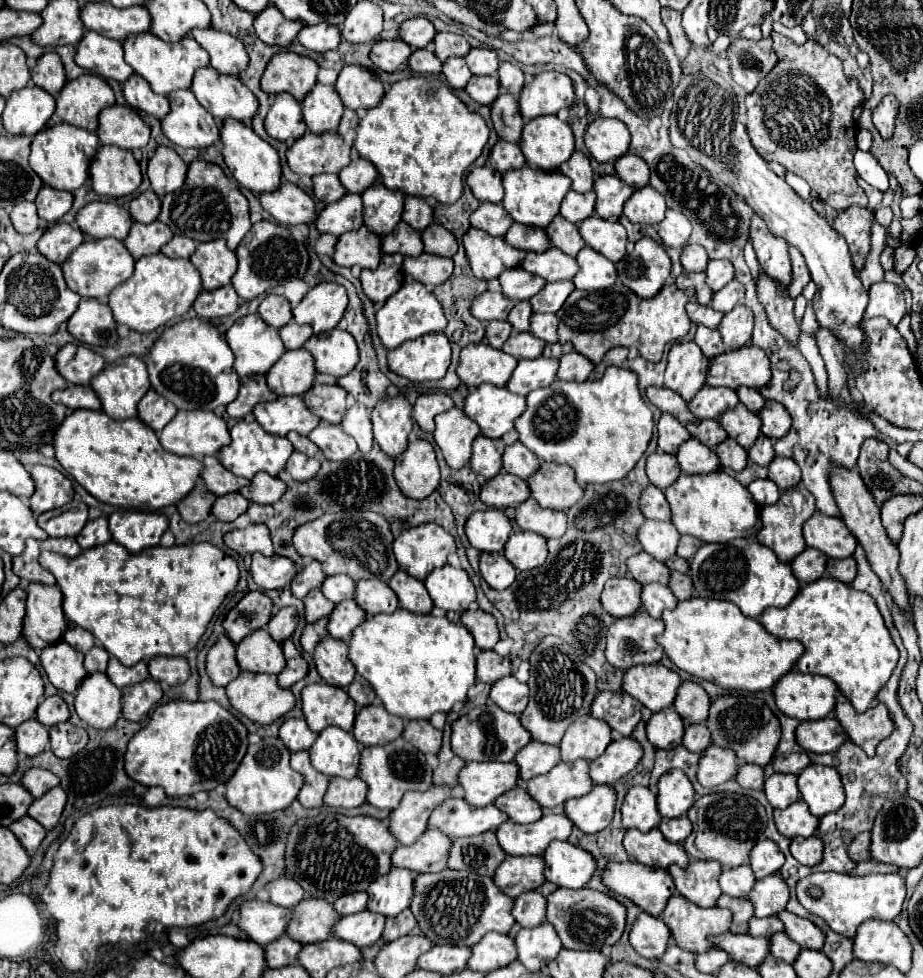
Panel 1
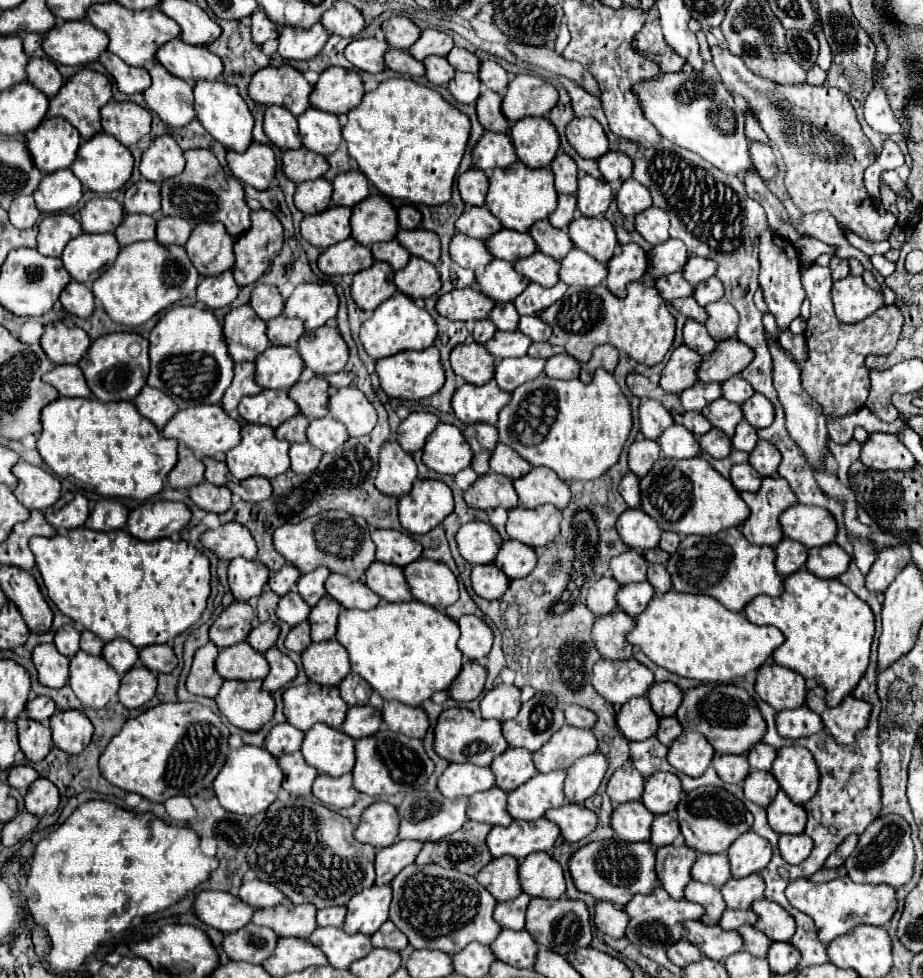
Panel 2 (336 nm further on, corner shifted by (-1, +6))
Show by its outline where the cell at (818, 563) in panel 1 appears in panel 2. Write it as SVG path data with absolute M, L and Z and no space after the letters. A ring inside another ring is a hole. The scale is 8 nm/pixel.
M784 538L776 546L776 570L782 578L798 572L804 568L808 558L808 548L800 542L794 542L792 538Z

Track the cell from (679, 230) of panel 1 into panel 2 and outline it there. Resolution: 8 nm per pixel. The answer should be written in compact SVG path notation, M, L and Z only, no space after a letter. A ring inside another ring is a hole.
M648 208L642 214L636 216L636 230L652 244L662 244L666 242L668 236L668 228L670 228L670 220L666 218L666 210L662 208Z

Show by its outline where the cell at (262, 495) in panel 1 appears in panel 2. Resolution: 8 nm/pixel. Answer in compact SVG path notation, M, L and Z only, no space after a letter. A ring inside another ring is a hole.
M252 476L238 484L228 484L228 486L234 494L238 494L246 502L262 502L262 500L270 498L270 494L272 494L270 480L262 478L262 476Z

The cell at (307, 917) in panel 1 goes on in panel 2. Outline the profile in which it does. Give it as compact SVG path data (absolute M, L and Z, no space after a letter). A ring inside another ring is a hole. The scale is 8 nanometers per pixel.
M284 898L284 902L274 908L256 910L252 922L272 928L278 936L308 938L316 928L316 906L292 904L288 898Z

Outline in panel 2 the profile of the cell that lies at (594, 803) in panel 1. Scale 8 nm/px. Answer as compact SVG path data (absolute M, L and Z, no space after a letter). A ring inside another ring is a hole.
M564 804L560 808L548 810L546 818L560 826L560 834L568 842L578 842L586 838L590 832L594 832L598 824L596 812L580 806L580 804Z

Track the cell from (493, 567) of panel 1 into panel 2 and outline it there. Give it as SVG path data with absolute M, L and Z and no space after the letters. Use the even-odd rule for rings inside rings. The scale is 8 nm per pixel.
M486 564L486 566L474 566L472 568L472 588L478 596L486 600L498 600L508 588L508 578L498 570L498 566Z

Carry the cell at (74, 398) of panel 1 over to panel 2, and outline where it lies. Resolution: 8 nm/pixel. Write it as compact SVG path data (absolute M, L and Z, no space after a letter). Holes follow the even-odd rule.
M56 366L52 372L44 374L44 382L52 384L60 396L80 396L90 398L90 388L86 386L86 378L78 366Z

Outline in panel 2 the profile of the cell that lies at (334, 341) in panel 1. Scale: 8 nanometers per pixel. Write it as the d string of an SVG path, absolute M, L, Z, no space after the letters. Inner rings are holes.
M322 326L314 332L302 334L298 340L298 352L304 364L318 376L328 376L344 370L350 356L340 330L334 326Z

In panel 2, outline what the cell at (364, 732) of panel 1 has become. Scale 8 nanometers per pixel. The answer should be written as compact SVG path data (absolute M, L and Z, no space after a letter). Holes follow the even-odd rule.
M366 704L366 706L352 706L348 710L342 730L352 738L360 740L366 736L374 736L380 730L380 726L382 726L382 712Z

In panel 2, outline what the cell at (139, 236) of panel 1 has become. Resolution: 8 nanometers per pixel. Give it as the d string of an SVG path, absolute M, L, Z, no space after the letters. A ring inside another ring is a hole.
M130 214L122 220L114 234L120 246L128 246L140 240L152 240L156 236L156 220L146 214Z

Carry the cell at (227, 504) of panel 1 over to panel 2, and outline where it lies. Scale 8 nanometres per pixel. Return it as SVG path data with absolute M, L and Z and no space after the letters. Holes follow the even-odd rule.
M202 482L202 486L192 486L190 498L198 508L214 514L222 514L232 506L232 492L226 486L214 486L210 482Z

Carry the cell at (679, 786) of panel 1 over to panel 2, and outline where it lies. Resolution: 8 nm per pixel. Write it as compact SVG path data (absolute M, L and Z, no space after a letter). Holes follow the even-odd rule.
M658 772L646 780L642 804L652 814L668 814L676 810L680 802L680 794L682 794L680 778L672 772Z

